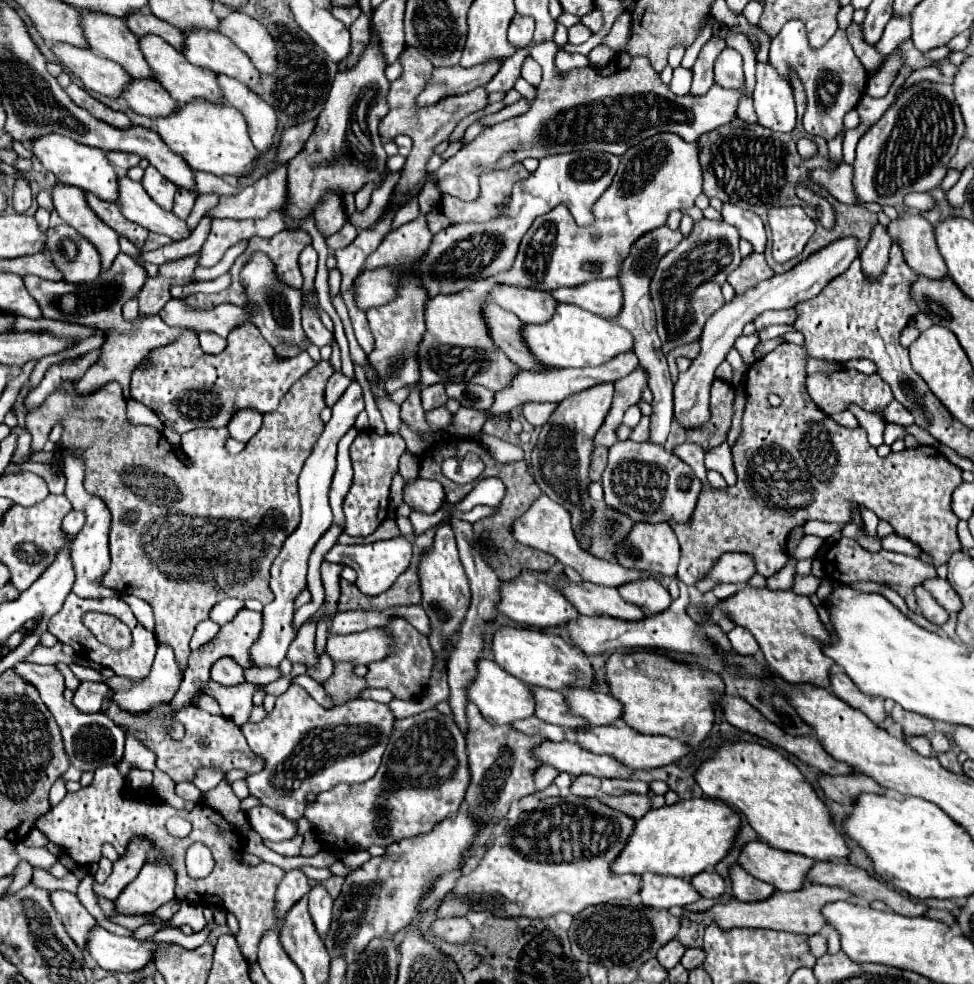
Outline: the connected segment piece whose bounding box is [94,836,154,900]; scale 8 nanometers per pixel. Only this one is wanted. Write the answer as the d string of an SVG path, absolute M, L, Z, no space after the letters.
M136 836L134 840L130 840L124 856L114 862L114 868L108 880L104 884L94 884L94 892L108 900L116 900L118 894L124 890L124 886L130 884L138 876L152 848L154 844L144 836Z

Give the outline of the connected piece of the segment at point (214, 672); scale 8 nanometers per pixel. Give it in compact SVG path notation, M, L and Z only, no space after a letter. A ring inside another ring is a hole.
M220 658L218 662L214 662L212 670L210 670L210 678L224 684L224 686L234 686L242 682L242 668L232 660L232 658Z

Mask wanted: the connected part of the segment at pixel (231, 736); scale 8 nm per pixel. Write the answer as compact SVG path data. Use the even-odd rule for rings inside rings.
M110 700L108 710L100 710L100 712L106 714L126 734L134 736L148 750L152 750L156 754L156 768L166 772L176 784L192 782L194 774L202 768L212 768L212 770L222 770L222 772L244 770L246 774L254 774L262 770L262 758L250 752L240 728L224 716L212 716L210 712L204 712L196 706L184 706L180 710L174 710L170 708L170 702L160 704L158 708L150 708L150 712L134 714L134 712L122 710L114 700ZM176 722L184 724L186 728L184 740L178 740L178 742L170 738L170 728Z

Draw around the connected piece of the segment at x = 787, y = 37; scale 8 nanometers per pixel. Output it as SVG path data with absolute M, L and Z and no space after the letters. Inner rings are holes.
M790 20L774 38L770 46L770 62L788 76L788 68L794 66L808 96L808 108L804 114L804 128L810 134L824 136L826 140L834 138L844 130L842 118L852 110L864 94L868 72L862 68L860 60L854 56L850 42L844 30L838 30L822 48L812 48L808 42L806 28L800 20Z

